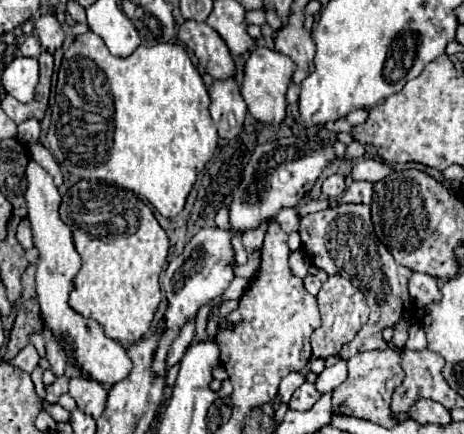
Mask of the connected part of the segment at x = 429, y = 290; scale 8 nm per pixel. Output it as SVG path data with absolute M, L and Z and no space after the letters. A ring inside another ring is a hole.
M414 273L414 275L410 277L408 291L410 291L412 301L414 301L418 307L424 307L424 305L434 303L434 301L440 299L440 289L438 289L438 285L436 285L436 279L430 277L430 275L424 275L424 273Z

